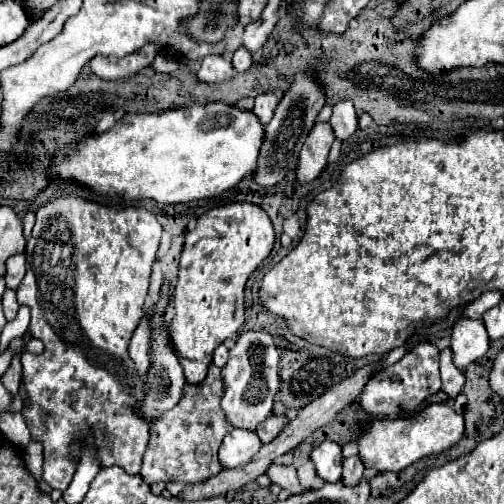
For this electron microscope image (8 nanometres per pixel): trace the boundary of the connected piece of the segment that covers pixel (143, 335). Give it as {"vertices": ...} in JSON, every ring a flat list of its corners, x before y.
{"vertices":[[142,317,140,325,136,327,130,345,128,345,128,353,130,359,136,365,136,371,140,373,140,377,148,371,148,341,150,341,150,329,148,329,148,319]]}

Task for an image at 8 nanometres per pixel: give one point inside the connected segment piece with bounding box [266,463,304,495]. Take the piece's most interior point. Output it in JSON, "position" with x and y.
{"position":[284,475]}

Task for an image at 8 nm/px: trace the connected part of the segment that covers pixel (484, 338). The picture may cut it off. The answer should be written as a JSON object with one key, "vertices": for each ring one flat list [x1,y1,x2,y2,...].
{"vertices":[[466,317,456,321,456,325,452,329,450,347,454,351,454,363,458,365,458,369,464,371,468,363,482,357,490,347,490,337,484,327,484,321,466,319]]}

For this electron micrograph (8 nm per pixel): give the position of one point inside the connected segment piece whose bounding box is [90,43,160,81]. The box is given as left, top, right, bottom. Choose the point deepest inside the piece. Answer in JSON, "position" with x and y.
{"position":[110,68]}

